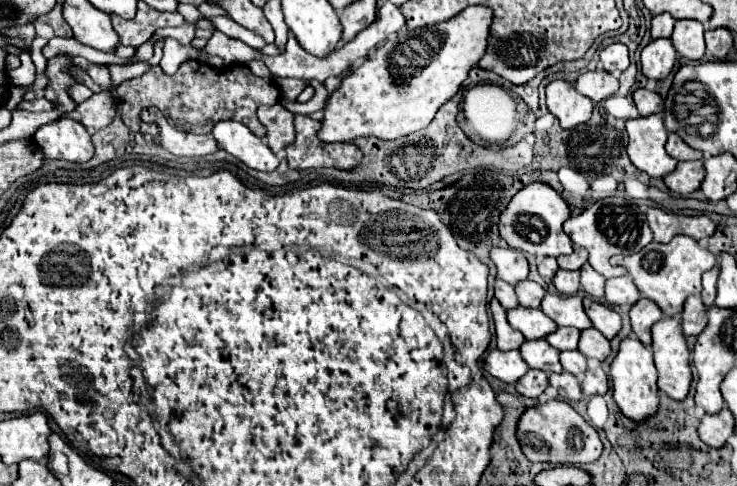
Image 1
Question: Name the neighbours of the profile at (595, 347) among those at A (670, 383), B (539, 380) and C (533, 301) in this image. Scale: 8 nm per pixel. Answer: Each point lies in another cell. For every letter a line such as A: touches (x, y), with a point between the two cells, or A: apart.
A: apart
B: apart
C: apart

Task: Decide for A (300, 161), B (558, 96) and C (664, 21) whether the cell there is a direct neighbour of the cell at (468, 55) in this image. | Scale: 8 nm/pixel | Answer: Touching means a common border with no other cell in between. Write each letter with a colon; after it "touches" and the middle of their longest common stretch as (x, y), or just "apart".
A: touches (329, 142)
B: apart
C: apart

